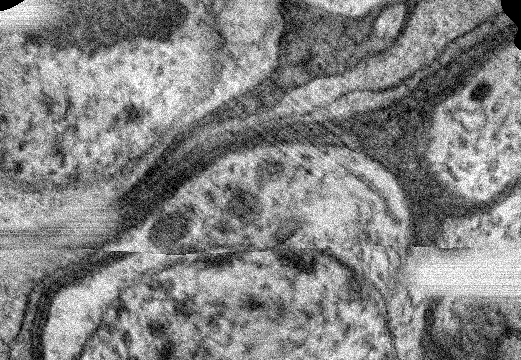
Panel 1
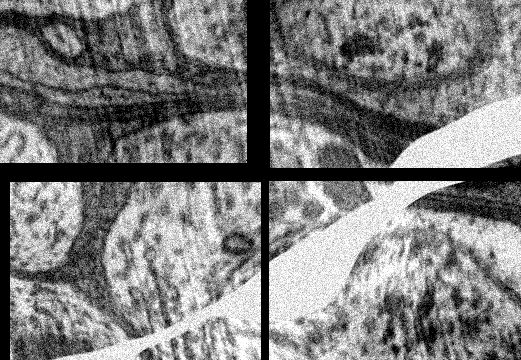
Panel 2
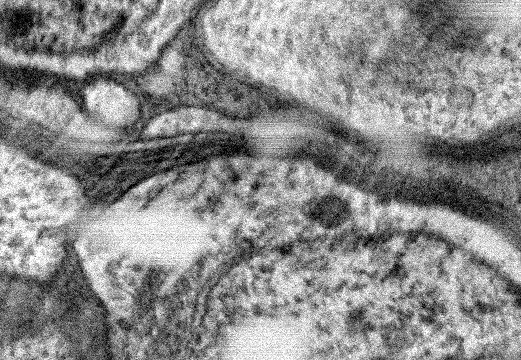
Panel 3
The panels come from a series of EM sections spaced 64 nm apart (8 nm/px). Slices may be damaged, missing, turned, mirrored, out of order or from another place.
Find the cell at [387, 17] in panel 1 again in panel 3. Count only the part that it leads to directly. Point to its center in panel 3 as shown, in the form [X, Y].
[111, 105]

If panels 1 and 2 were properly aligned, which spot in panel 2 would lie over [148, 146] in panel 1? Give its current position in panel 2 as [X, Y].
[344, 80]

